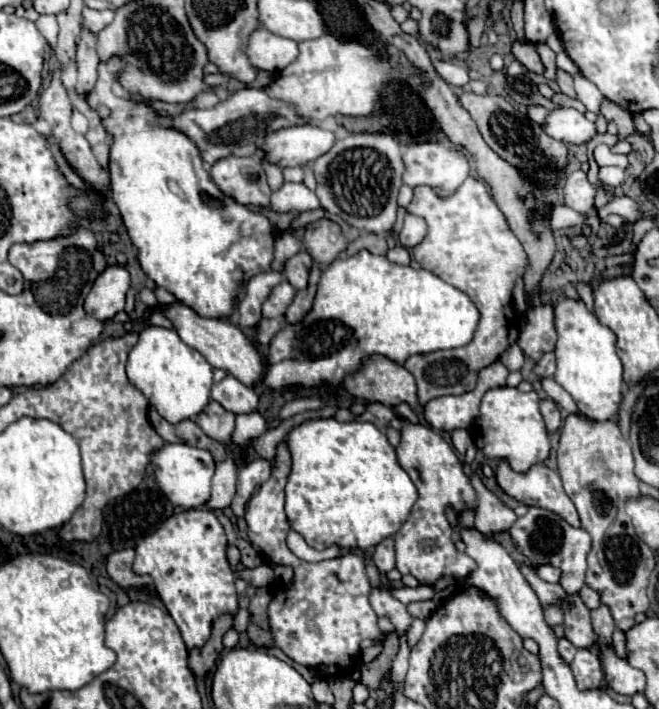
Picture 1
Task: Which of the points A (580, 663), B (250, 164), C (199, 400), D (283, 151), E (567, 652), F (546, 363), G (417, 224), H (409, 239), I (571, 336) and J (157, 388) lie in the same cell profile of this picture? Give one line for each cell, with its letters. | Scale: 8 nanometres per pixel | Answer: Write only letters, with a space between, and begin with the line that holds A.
A
B
C J
D
E
F
G H
I

